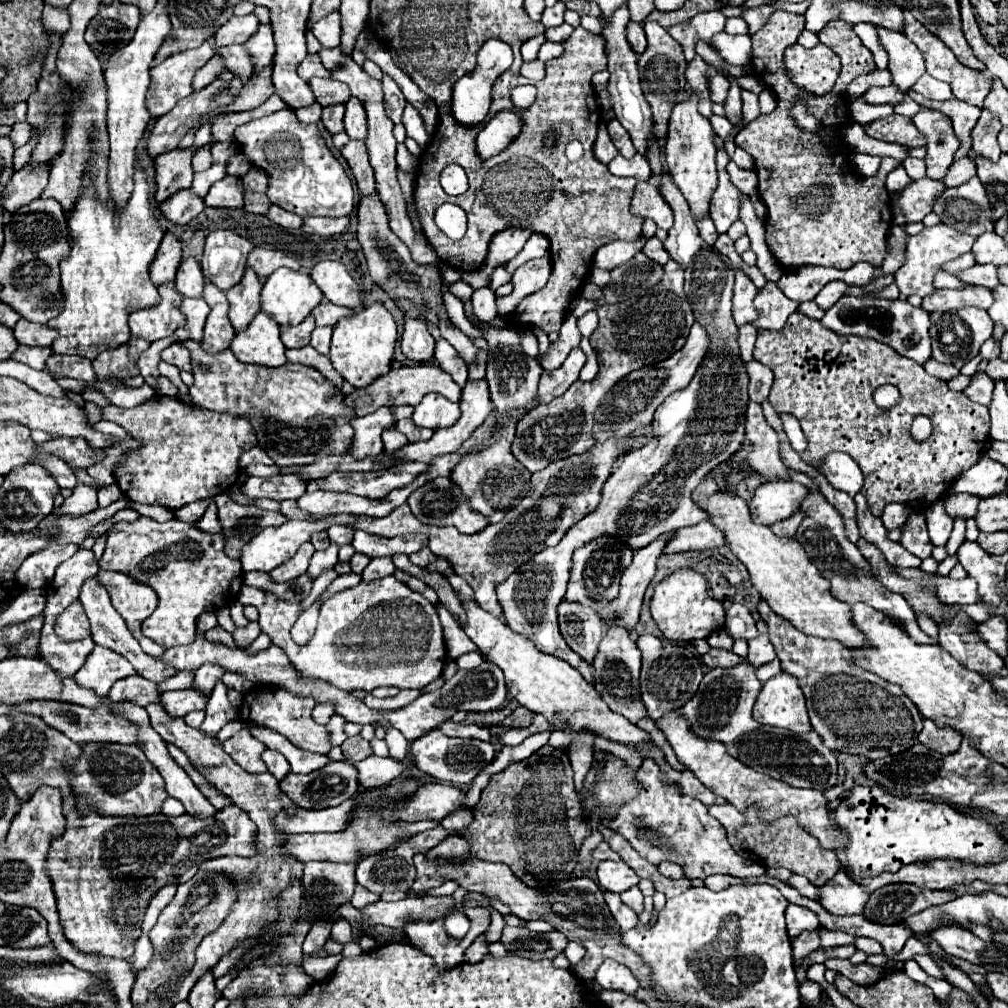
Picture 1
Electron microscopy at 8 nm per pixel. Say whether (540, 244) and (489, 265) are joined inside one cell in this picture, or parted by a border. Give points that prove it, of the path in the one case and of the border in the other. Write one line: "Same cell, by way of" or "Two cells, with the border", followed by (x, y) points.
Two cells, with the border (505, 266), (508, 261), (514, 259), (522, 251), (526, 241), (532, 236), (532, 232)

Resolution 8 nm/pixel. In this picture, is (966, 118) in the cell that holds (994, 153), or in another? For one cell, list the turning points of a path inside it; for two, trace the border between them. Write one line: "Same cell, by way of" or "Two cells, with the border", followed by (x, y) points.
Two cells, with the border (968, 156), (968, 153), (971, 149), (970, 135), (972, 129), (974, 129), (976, 123), (978, 122), (978, 119), (980, 118), (982, 109)

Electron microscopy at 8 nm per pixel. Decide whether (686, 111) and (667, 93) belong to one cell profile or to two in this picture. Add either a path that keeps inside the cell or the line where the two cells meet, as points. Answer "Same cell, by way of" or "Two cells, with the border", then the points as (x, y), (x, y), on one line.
Two cells, with the border (662, 145), (667, 134), (672, 109), (678, 103), (687, 99), (688, 89)

